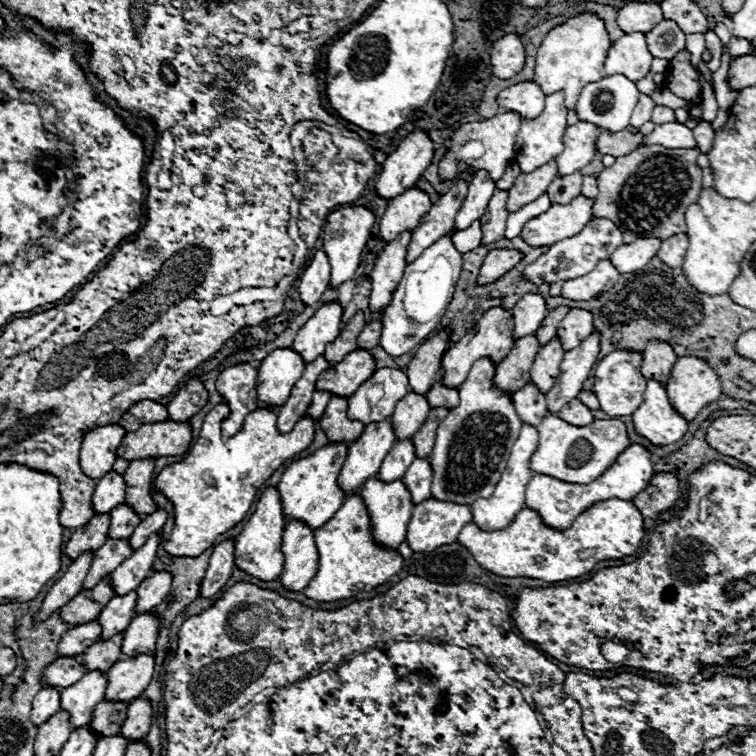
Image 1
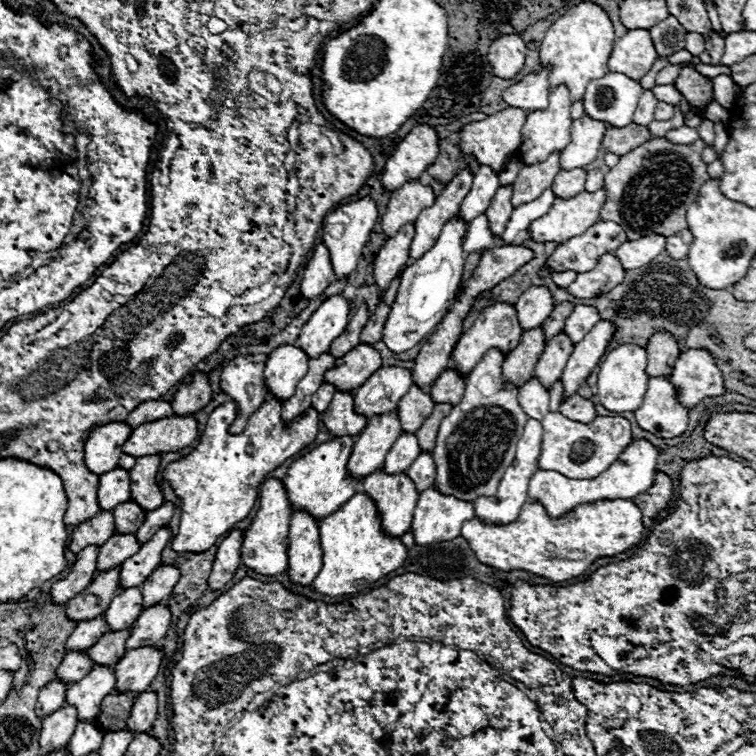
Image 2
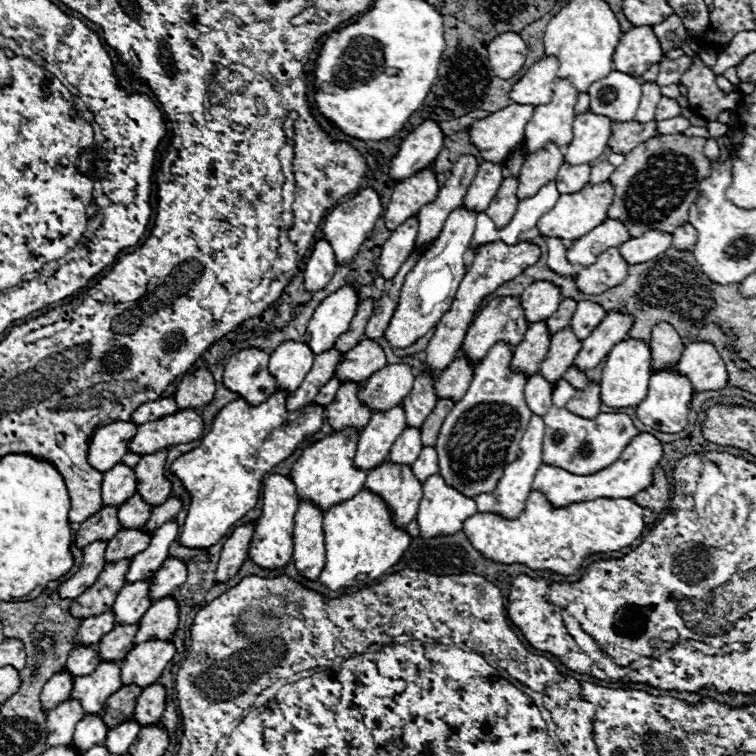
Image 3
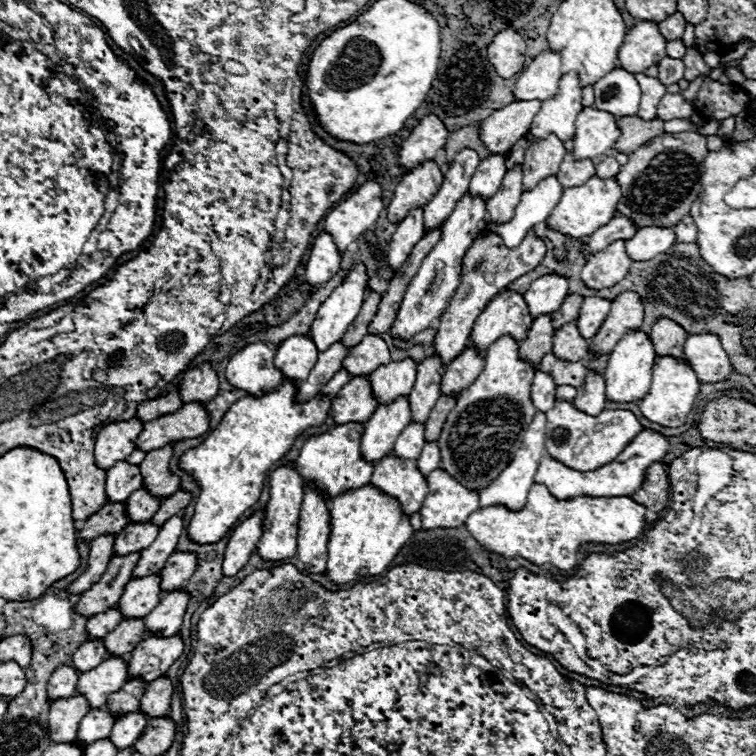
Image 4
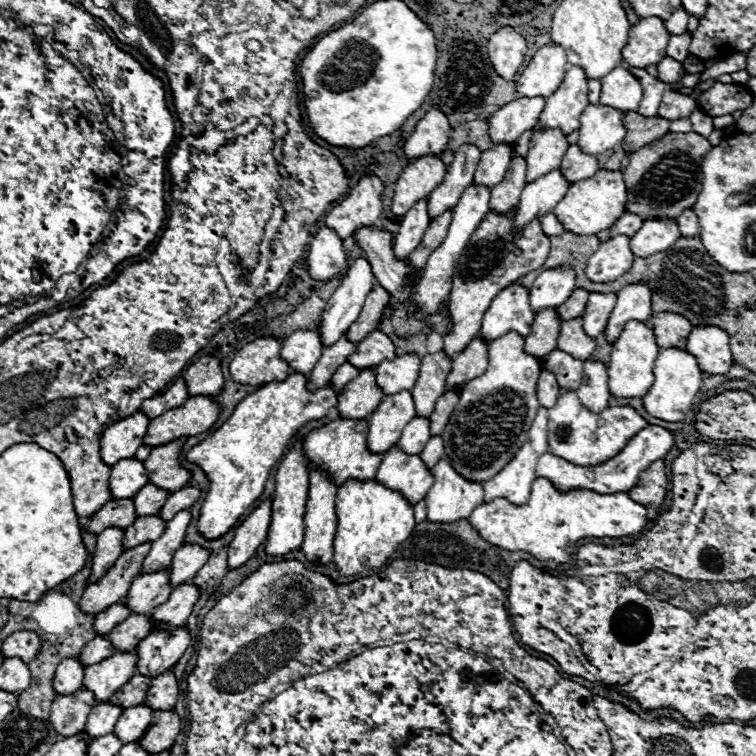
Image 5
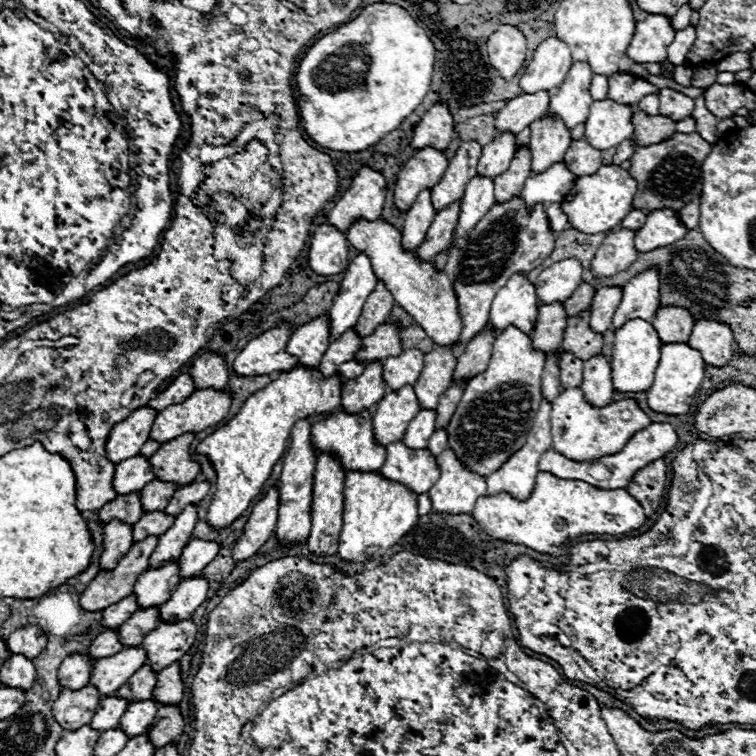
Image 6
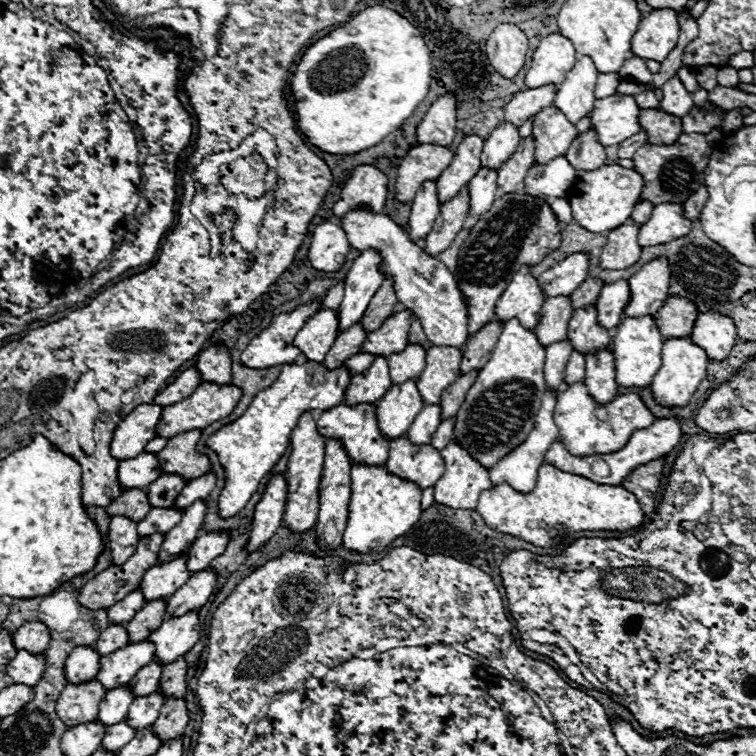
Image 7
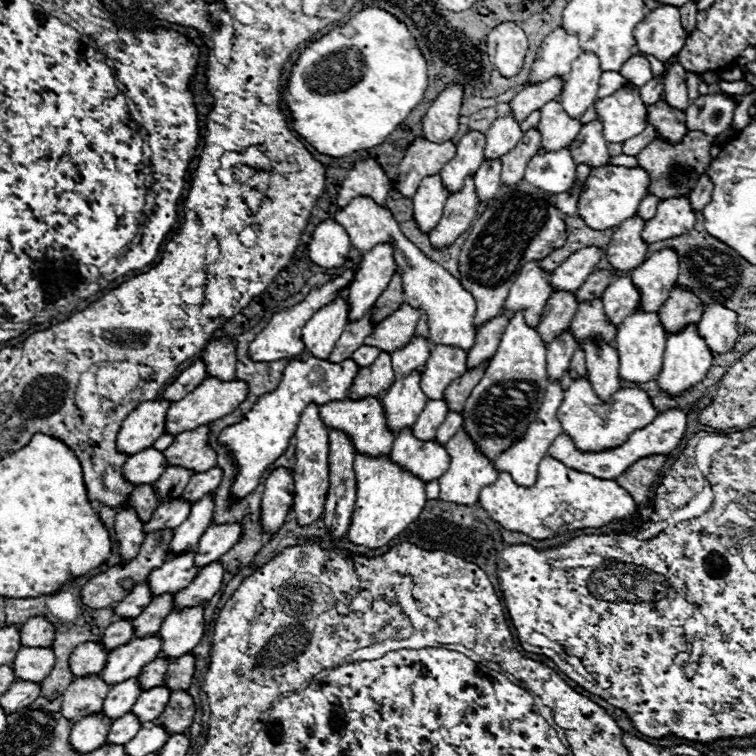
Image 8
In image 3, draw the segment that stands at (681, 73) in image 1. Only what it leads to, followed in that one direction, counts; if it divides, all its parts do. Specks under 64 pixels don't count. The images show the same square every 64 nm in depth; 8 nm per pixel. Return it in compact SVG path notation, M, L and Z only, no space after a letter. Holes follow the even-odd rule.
M698 54L692 58L692 66L682 74L680 82L688 88L690 110L704 120L716 120L726 110L736 112L744 98L742 92L726 96L718 88L712 70L700 60Z

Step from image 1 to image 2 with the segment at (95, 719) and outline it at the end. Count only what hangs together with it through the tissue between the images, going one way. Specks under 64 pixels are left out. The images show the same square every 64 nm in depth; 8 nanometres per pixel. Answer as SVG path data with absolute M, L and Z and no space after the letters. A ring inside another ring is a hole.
M126 692L126 694L110 694L102 700L100 704L100 714L96 716L98 724L108 732L108 730L120 730L126 726L130 718L130 710L134 704L136 694Z

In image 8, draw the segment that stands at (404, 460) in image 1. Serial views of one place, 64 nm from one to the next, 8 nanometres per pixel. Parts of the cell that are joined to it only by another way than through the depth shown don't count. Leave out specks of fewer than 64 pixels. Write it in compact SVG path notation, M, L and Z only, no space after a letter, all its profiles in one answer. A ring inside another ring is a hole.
M444 398L442 400L430 400L412 426L414 436L418 436L420 440L432 440L436 436L438 426L442 424L442 420L448 416L448 412L450 412L448 402Z

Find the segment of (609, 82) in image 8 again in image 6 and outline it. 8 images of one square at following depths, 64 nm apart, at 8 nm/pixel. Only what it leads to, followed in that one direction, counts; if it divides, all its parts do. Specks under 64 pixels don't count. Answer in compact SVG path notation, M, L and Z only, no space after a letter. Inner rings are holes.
M594 74L594 78L592 78L592 98L602 100L606 96L608 96L608 78Z

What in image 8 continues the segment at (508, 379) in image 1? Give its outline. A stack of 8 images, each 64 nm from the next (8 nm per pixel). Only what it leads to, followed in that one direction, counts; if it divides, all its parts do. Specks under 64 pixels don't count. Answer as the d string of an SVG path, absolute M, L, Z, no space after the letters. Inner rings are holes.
M564 290L554 292L550 296L550 300L546 302L540 324L536 326L538 332L542 334L542 340L546 344L550 344L562 330L566 330L570 326L570 320L574 318L576 310L578 310L578 300L576 300L574 292L564 292Z

